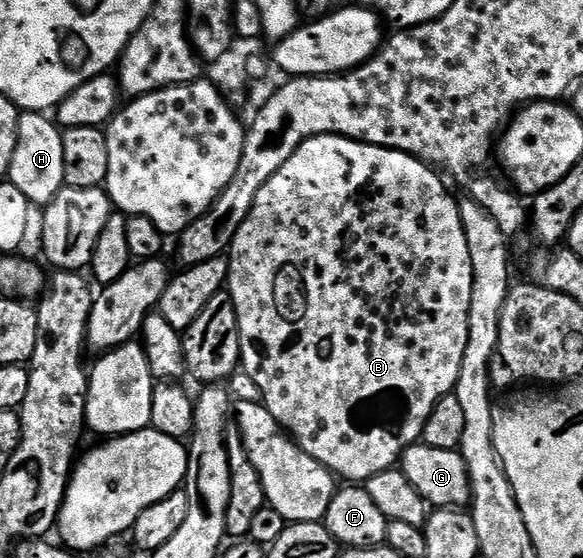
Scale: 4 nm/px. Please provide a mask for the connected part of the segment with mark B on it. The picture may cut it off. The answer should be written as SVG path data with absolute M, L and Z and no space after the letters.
M318 135L301 144L297 153L293 153L293 157L289 157L289 161L285 161L285 165L281 165L281 169L277 169L277 173L273 173L273 177L269 177L265 185L261 185L257 193L257 201L253 201L253 209L249 209L249 217L245 217L245 225L237 229L237 237L233 237L231 242L226 290L237 309L237 325L241 337L242 374L245 373L251 378L252 385L259 390L258 398L267 406L269 413L273 413L273 417L283 427L283 430L299 444L299 448L309 453L309 457L325 465L331 470L332 475L343 481L366 481L372 479L377 473L392 470L402 460L403 452L422 440L425 421L429 419L429 413L433 413L433 405L441 401L441 397L454 392L457 377L461 373L461 357L465 357L465 345L469 345L469 301L473 301L473 261L469 261L469 241L465 241L465 229L456 196L451 196L447 192L446 185L434 174L438 175L423 160L414 159L413 156L406 155L404 151L394 151L372 143L358 143L357 140L348 139L345 135Z

